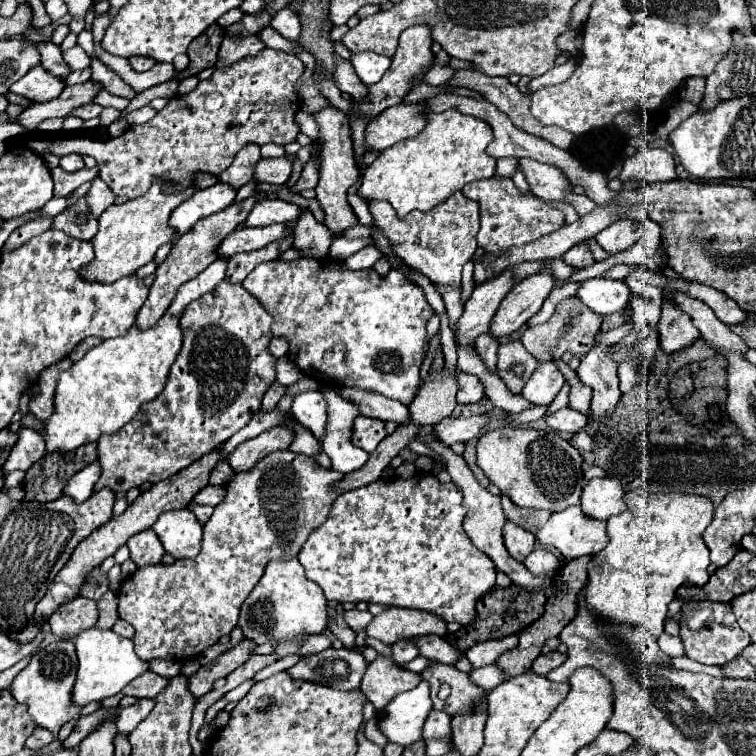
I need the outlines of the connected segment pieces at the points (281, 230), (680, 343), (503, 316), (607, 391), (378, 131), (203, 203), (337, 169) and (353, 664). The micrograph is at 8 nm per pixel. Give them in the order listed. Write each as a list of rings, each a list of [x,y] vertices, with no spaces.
[[[280,223],[266,225],[266,227],[240,227],[220,241],[216,253],[218,257],[230,259],[240,251],[256,251],[282,237],[286,237],[286,227]]]
[[[670,301],[662,305],[662,319],[658,323],[660,347],[664,353],[678,353],[688,349],[696,339],[700,339],[700,331],[692,325],[688,313],[674,307]]]
[[[548,269],[522,279],[498,307],[498,313],[490,325],[490,333],[498,339],[524,327],[526,321],[540,311],[544,299],[550,295],[552,289],[554,277]]]
[[[598,345],[590,349],[580,359],[580,367],[576,375],[584,385],[592,387],[592,401],[590,401],[590,417],[600,419],[610,415],[618,401],[620,401],[620,389],[618,389],[618,373],[616,373],[616,361],[608,355],[608,347]]]
[[[420,101],[412,105],[394,105],[382,111],[366,127],[366,149],[384,151],[400,141],[420,135],[428,125],[424,107],[426,101]]]
[[[216,183],[214,187],[208,187],[208,189],[196,189],[192,197],[182,201],[172,211],[168,223],[178,235],[184,235],[186,231],[192,229],[192,225],[198,219],[226,209],[234,201],[234,197],[236,197],[236,191],[224,183]]]
[[[334,107],[318,111],[314,115],[314,119],[320,125],[320,135],[318,135],[318,141],[320,141],[320,181],[316,185],[316,199],[324,211],[324,225],[332,233],[342,235],[346,229],[358,225],[358,219],[346,199],[348,187],[352,187],[360,177],[358,167],[356,167],[356,159],[354,159],[350,127],[348,127],[346,115]]]
[[[326,649],[316,655],[302,657],[296,665],[288,669],[292,679],[312,681],[328,685],[338,691],[360,689],[360,682],[366,671],[366,661],[362,653],[352,649]]]

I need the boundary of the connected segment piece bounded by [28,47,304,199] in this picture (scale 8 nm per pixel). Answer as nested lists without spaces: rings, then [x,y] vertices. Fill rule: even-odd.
[[[264,49],[256,57],[244,57],[236,65],[216,69],[206,81],[186,95],[174,95],[168,105],[156,113],[148,123],[128,127],[120,137],[108,141],[90,141],[82,137],[58,137],[58,139],[30,139],[28,147],[42,155],[50,151],[58,157],[68,153],[92,155],[98,161],[102,181],[114,195],[126,195],[128,199],[144,195],[150,185],[160,179],[174,185],[174,193],[182,193],[194,185],[196,173],[220,175],[236,153],[250,143],[286,145],[296,141],[300,127],[294,121],[298,111],[296,81],[304,73],[304,63],[286,51]],[[216,93],[226,101],[216,111]]]

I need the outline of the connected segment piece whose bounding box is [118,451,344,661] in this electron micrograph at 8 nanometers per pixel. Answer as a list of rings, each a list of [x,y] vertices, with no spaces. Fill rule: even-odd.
[[[276,451],[276,453],[270,453],[268,457],[264,457],[254,469],[246,471],[246,473],[236,473],[234,475],[234,481],[230,485],[226,485],[226,497],[222,503],[218,503],[214,507],[214,513],[212,517],[204,523],[204,541],[202,541],[202,551],[194,557],[194,559],[178,559],[176,563],[172,565],[148,565],[148,567],[140,567],[134,571],[134,577],[126,577],[122,587],[120,587],[120,593],[118,593],[118,617],[128,621],[134,629],[136,629],[136,635],[134,635],[134,647],[136,647],[136,655],[142,659],[142,661],[150,661],[150,659],[188,659],[188,657],[198,657],[204,649],[212,647],[222,635],[228,635],[236,621],[238,621],[238,613],[240,613],[240,605],[244,603],[244,599],[250,595],[250,591],[254,589],[254,585],[260,581],[262,573],[264,573],[264,567],[268,565],[268,561],[274,561],[274,559],[294,559],[298,557],[304,541],[308,539],[308,535],[318,527],[322,525],[326,519],[328,519],[328,513],[332,509],[332,503],[336,501],[336,497],[342,493],[340,489],[332,489],[332,483],[336,481],[342,481],[344,475],[334,471],[334,469],[324,469],[320,467],[312,457],[304,457],[304,455],[296,455],[292,451]]]

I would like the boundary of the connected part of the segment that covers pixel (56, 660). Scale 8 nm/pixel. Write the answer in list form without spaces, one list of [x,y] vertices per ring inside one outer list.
[[[54,641],[42,651],[38,651],[28,663],[28,667],[16,675],[14,683],[10,685],[10,693],[14,695],[16,701],[28,705],[28,713],[32,715],[36,725],[46,727],[48,731],[58,735],[58,729],[66,721],[78,719],[80,713],[80,707],[72,705],[72,687],[76,681],[76,669],[78,669],[78,659],[74,643]]]

